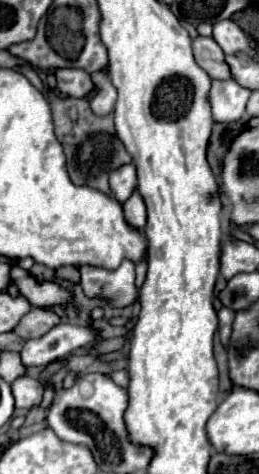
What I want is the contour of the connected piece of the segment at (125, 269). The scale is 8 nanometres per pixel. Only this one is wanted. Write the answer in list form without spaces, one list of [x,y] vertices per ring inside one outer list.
[[[124,260],[118,270],[104,270],[96,266],[80,266],[80,284],[86,296],[100,296],[112,306],[128,306],[138,300],[138,290],[134,286],[134,264]]]

